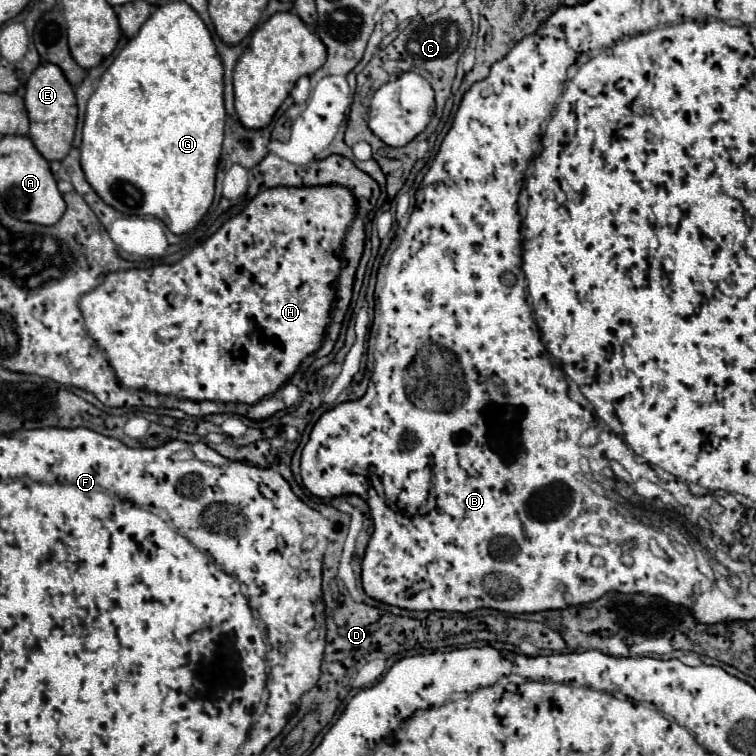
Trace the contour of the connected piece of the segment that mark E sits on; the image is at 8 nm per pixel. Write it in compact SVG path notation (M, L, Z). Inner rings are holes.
M42 63L30 75L30 79L26 83L24 103L26 103L28 117L30 117L28 137L32 139L34 147L38 149L38 153L46 161L62 161L68 155L70 147L72 147L72 139L74 139L74 131L76 131L78 109L76 109L74 89L66 81L66 77L64 77L64 73L60 71L58 65Z

